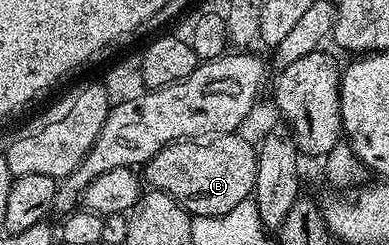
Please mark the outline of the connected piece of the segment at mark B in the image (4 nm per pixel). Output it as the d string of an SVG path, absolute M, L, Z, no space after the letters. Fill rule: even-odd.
M235 132L232 134L220 134L211 137L209 140L183 140L181 142L173 142L168 144L160 152L156 152L156 156L152 156L152 160L145 163L144 171L146 170L146 178L144 174L144 182L150 190L159 190L165 194L171 194L177 202L184 207L193 217L200 216L224 216L224 212L232 212L232 208L236 208L236 204L240 204L244 199L251 197L254 192L254 185L256 184L256 160L258 159L258 152L255 143L250 143L248 139L241 138L241 133Z

